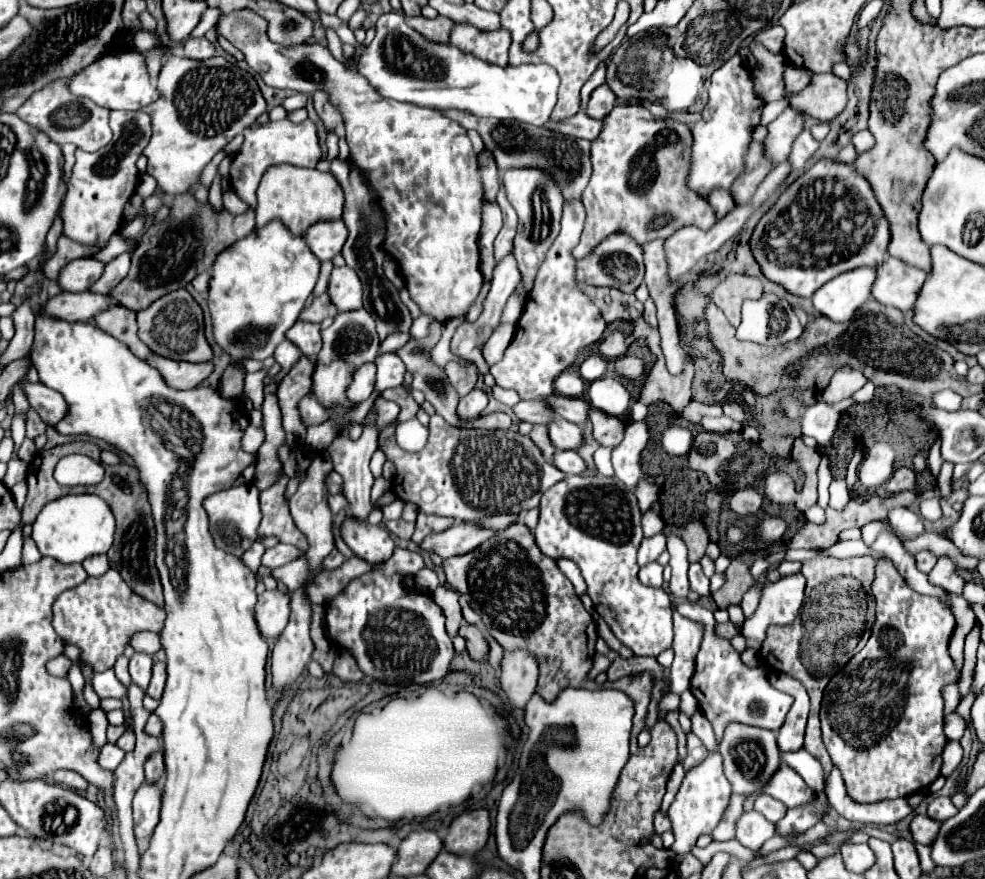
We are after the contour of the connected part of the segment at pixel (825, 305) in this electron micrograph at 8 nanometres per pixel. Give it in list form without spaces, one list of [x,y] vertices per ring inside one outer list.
[[[855,268],[835,276],[813,294],[813,308],[833,322],[849,322],[853,314],[873,298],[873,268]]]

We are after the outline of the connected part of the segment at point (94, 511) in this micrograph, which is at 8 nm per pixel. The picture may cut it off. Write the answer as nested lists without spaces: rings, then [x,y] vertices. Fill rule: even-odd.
[[[67,494],[65,498],[57,498],[47,502],[41,508],[37,520],[33,522],[33,540],[43,556],[55,558],[63,564],[83,562],[87,556],[103,554],[111,548],[115,534],[115,518],[109,510],[109,504],[95,494]]]

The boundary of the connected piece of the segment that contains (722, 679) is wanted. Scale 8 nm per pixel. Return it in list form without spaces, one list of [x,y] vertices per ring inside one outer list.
[[[689,600],[679,602],[677,610],[681,616],[703,626],[703,640],[701,640],[701,648],[697,652],[695,674],[691,678],[691,692],[697,698],[701,712],[713,724],[717,740],[721,740],[723,730],[729,722],[741,722],[741,724],[759,726],[759,728],[777,732],[785,722],[785,716],[789,712],[789,706],[793,704],[793,698],[771,686],[767,668],[763,668],[763,666],[751,668],[751,666],[743,664],[739,652],[731,646],[731,642],[717,638],[713,634],[715,618],[713,618],[711,610],[703,608],[695,602],[689,602]]]

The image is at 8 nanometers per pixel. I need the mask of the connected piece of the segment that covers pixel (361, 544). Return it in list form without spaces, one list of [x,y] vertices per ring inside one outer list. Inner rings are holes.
[[[347,514],[339,532],[343,542],[353,550],[353,554],[371,564],[381,564],[389,560],[393,554],[395,544],[389,532],[383,530],[381,526],[373,526],[369,522],[357,522],[357,518]]]

